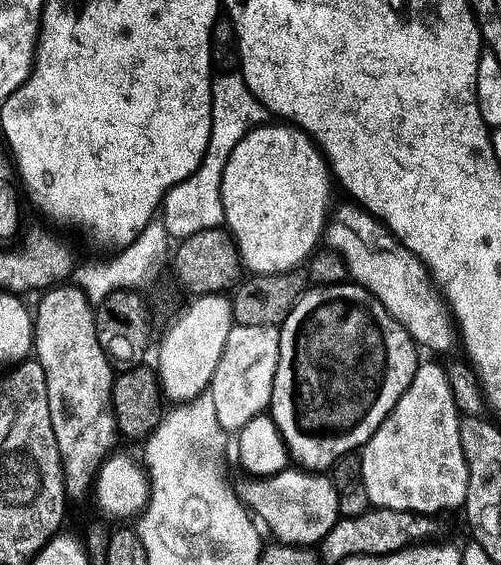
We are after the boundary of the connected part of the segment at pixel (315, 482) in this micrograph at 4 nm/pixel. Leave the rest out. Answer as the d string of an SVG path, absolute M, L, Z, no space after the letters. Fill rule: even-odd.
M288 468L273 477L244 479L234 483L236 498L271 530L280 544L318 547L341 520L341 492L328 475Z

